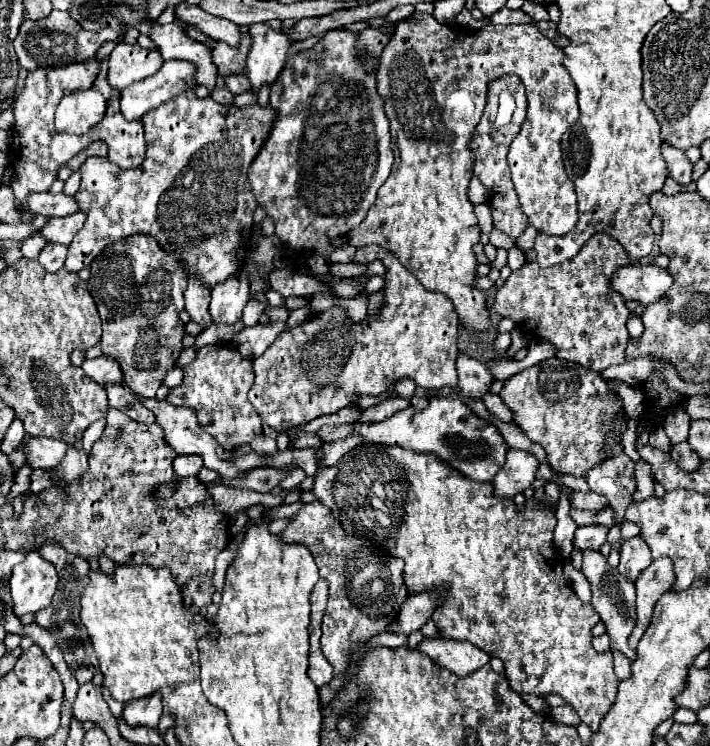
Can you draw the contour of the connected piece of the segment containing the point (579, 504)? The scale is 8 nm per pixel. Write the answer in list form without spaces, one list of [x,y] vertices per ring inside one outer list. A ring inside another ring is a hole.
[[[574,491],[572,493],[572,507],[576,509],[590,509],[590,511],[598,511],[598,509],[606,509],[606,497],[598,495],[598,493],[580,493]]]

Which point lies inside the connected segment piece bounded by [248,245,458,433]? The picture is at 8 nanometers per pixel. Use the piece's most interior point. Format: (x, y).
(316, 370)

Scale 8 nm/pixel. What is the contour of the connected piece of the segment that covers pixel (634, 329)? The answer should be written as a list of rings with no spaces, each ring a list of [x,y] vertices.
[[[630,315],[628,319],[628,333],[632,339],[640,339],[642,337],[642,331],[644,331],[644,325],[642,325],[642,317],[636,317],[636,315]]]

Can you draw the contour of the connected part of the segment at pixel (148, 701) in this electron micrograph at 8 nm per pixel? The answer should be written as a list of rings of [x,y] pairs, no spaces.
[[[158,693],[154,697],[144,697],[138,701],[130,701],[124,707],[124,721],[130,727],[158,727],[162,715],[162,699]]]

